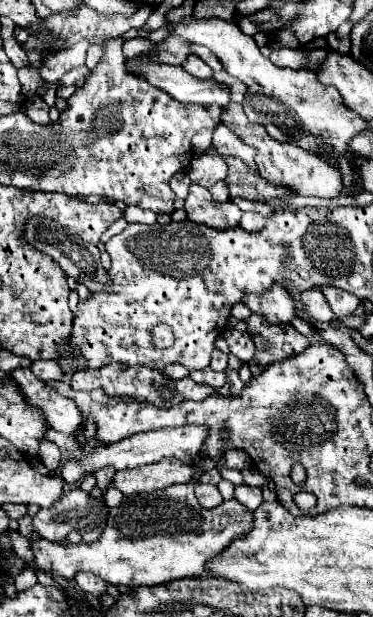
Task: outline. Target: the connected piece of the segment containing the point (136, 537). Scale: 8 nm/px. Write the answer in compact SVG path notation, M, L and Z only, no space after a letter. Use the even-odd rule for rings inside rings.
M192 483L188 485L174 485L164 491L154 493L138 493L128 495L124 501L110 509L108 523L104 527L104 533L94 543L52 543L44 539L36 539L32 543L34 549L34 563L44 569L46 573L54 571L66 579L72 579L78 571L88 571L98 577L102 577L110 585L126 585L126 587L142 587L142 585L162 585L174 579L190 579L190 577L202 577L206 575L206 561L214 559L214 555L222 553L230 541L246 535L252 529L252 517L254 513L248 511L240 501L226 499L222 505L214 509L204 509L196 497Z

